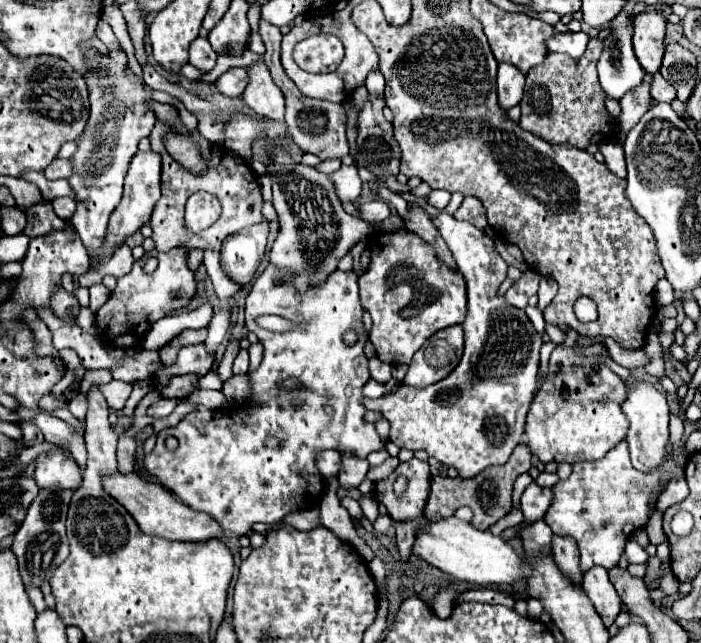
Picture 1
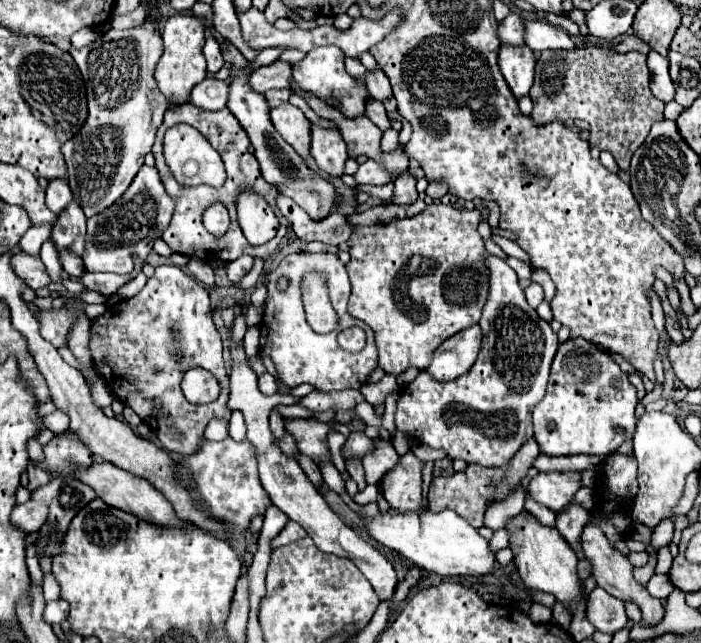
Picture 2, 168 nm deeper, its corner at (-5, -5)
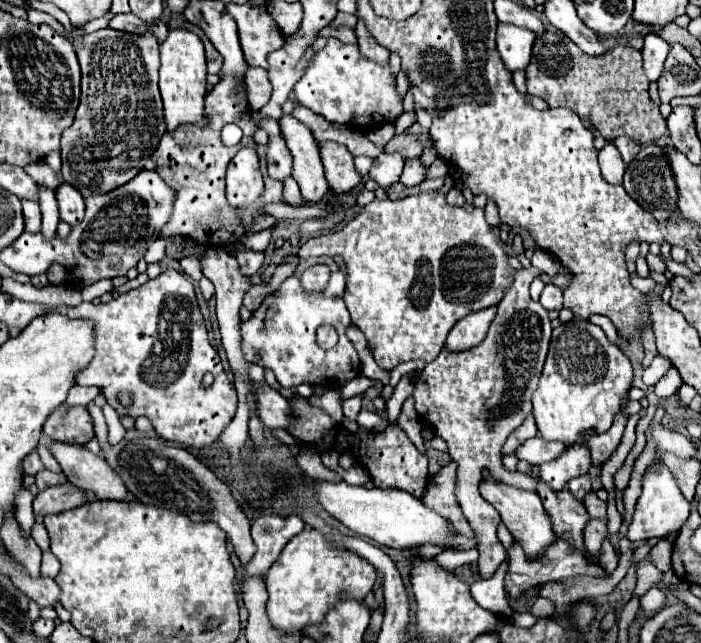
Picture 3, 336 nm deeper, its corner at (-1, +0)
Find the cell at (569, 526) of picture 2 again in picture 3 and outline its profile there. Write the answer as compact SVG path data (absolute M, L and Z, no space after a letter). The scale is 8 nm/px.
M588 474L570 480L568 486L570 486L570 492L572 492L578 500L582 500L582 498L592 490L592 482L590 482L590 476L588 476Z

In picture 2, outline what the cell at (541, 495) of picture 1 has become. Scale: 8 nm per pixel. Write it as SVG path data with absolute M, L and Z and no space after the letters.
M576 471L572 473L538 473L528 487L528 495L548 507L550 511L558 511L562 509L572 495L580 489L580 475Z

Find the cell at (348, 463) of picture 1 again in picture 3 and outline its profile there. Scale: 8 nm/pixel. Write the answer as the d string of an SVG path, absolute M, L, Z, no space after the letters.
M354 396L354 398L348 398L344 400L344 416L350 418L350 420L356 420L360 408L362 408L362 396Z

